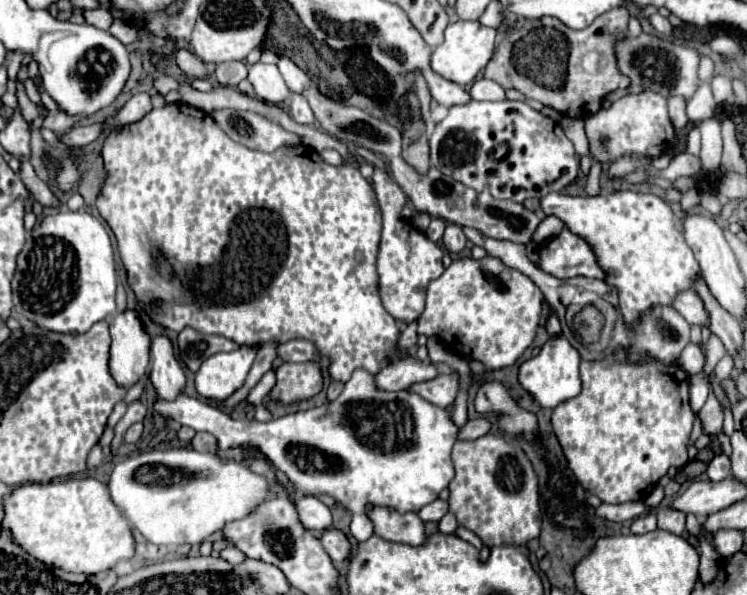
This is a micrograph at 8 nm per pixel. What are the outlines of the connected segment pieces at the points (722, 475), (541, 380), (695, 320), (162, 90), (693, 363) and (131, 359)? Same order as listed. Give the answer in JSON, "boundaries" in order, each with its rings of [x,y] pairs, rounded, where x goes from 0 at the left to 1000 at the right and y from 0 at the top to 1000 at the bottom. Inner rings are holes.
{"boundaries":[[[[960,763],[949,776],[949,783],[946,783],[946,800],[954,810],[963,810],[963,807],[976,803],[979,800],[979,776],[976,776],[976,770],[971,763]]],[[[743,565],[730,575],[730,582],[722,588],[719,598],[697,612],[695,642],[724,682],[743,686],[746,679],[764,672],[778,659],[775,612],[778,612],[778,598],[772,585],[767,585],[756,565]]],[[[912,487],[904,504],[901,518],[922,541],[922,545],[946,545],[946,528],[938,501],[933,501],[933,491],[928,487]]],[[[214,124],[213,129],[205,133],[205,143],[213,158],[221,161],[230,151],[238,151],[240,139],[222,124]]],[[[920,578],[906,608],[909,608],[909,615],[912,615],[920,629],[925,629],[925,632],[928,632],[928,629],[936,629],[936,625],[941,622],[941,615],[944,615],[944,598],[941,598],[938,582],[933,582],[933,578]]],[[[181,521],[159,524],[146,541],[149,555],[149,605],[146,618],[157,645],[178,649],[197,622],[202,568],[194,558]]]]}

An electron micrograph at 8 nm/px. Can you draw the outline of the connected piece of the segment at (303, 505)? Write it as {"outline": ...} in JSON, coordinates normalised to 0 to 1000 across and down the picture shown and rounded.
{"outline":[[[406,834],[398,840],[398,861],[403,881],[419,894],[432,894],[443,884],[443,857],[422,834]]]}

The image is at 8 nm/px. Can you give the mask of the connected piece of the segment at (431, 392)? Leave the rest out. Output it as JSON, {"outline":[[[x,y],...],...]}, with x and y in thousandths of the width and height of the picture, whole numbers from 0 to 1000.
{"outline":[[[606,622],[588,629],[585,635],[580,635],[574,642],[550,649],[553,659],[564,662],[569,672],[574,672],[585,682],[593,682],[593,686],[604,686],[604,679],[609,676],[612,662],[614,662],[614,652],[617,652],[617,635]]]}

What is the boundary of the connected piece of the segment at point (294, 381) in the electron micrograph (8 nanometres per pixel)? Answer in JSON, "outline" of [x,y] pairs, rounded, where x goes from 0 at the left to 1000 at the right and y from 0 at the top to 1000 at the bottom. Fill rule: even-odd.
{"outline":[[[382,608],[371,618],[371,645],[357,662],[373,679],[395,679],[427,662],[432,652],[432,629],[424,608]]]}

